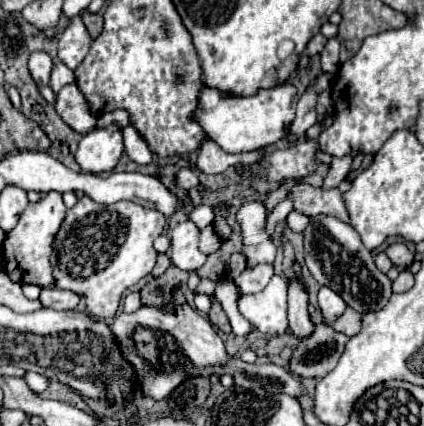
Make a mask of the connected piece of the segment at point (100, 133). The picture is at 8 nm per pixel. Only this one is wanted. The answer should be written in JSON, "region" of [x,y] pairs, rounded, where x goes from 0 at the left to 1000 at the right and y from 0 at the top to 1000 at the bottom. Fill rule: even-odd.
{"region":[[[278,289],[255,298],[222,298],[184,340],[179,378],[198,406],[264,401],[292,354],[292,322]]]}

